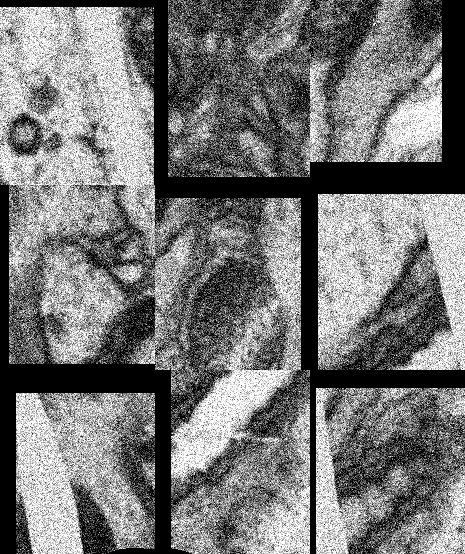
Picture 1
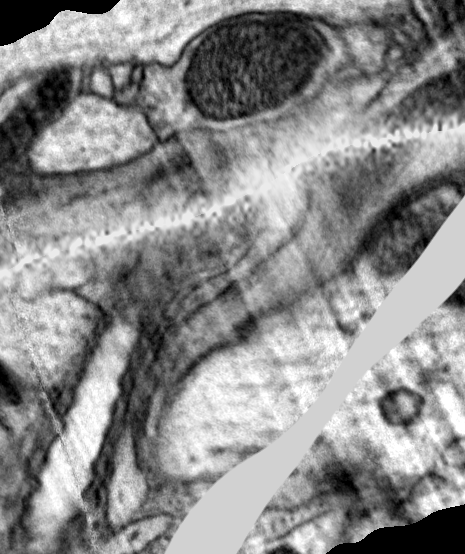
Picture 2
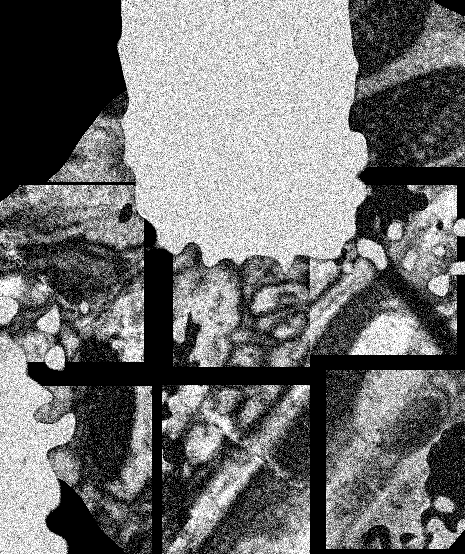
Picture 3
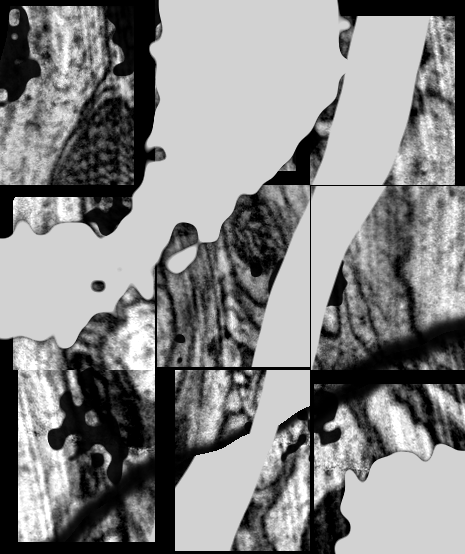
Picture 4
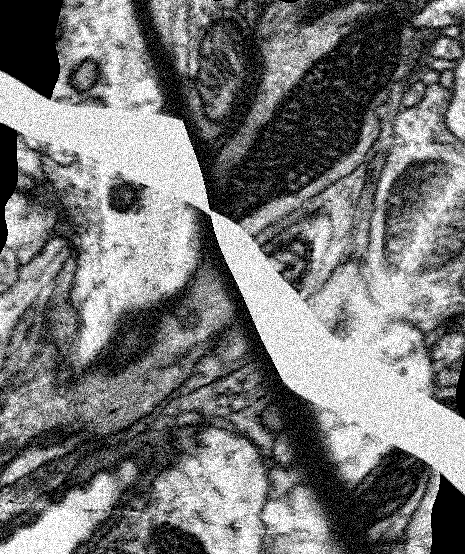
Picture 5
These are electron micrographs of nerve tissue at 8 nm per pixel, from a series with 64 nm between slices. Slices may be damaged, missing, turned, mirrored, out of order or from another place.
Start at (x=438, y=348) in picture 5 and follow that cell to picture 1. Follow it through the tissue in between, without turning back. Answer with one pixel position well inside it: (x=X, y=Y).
(x=132, y=251)

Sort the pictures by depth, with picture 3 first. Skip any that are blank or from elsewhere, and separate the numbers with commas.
3, 5, 4, 2, 1

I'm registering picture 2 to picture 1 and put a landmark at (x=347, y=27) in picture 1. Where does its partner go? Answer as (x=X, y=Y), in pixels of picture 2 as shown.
(x=388, y=225)

